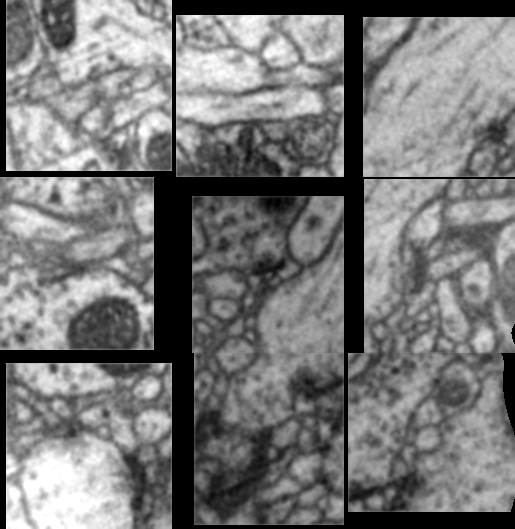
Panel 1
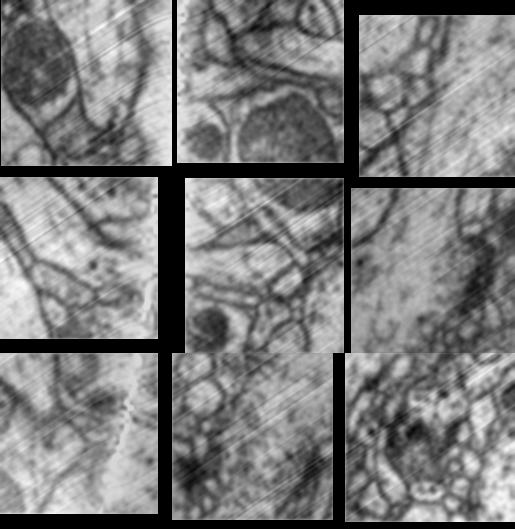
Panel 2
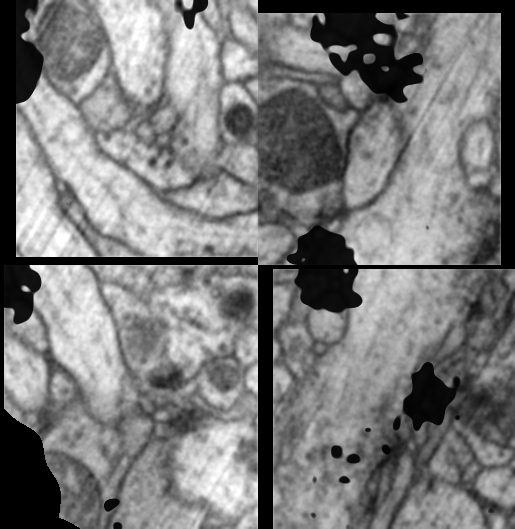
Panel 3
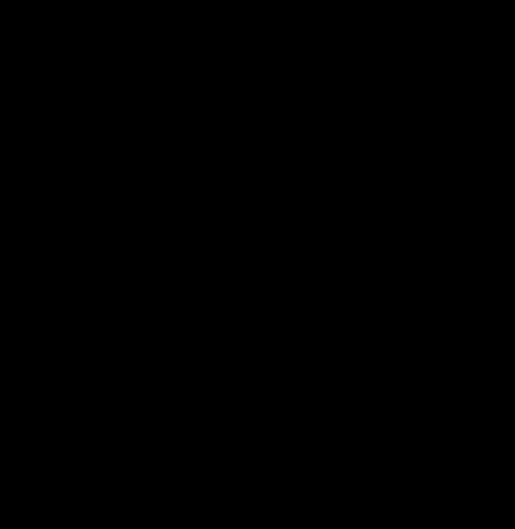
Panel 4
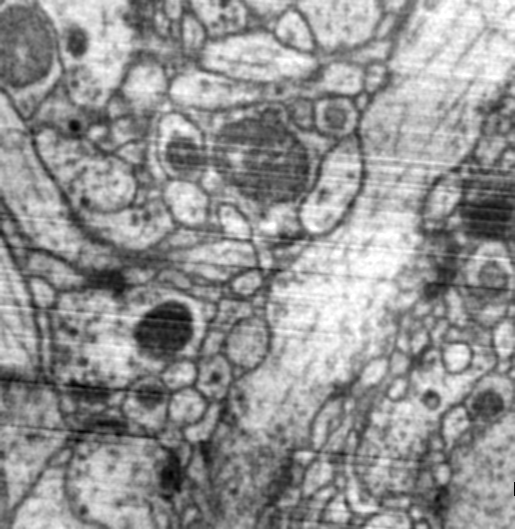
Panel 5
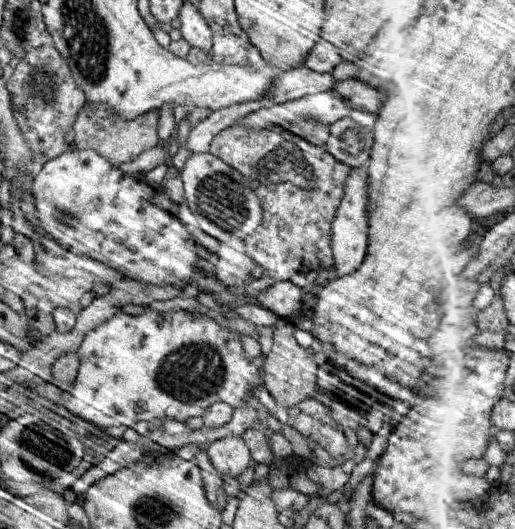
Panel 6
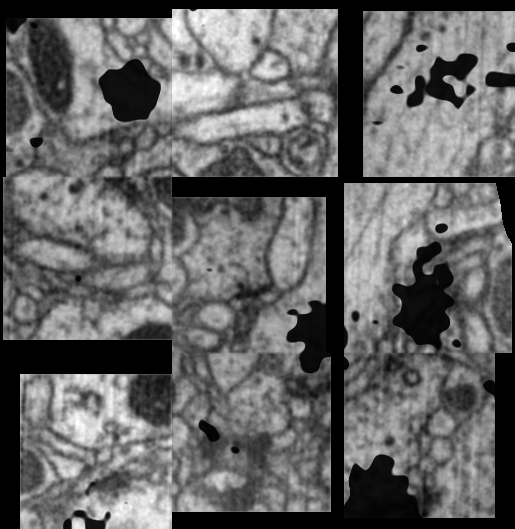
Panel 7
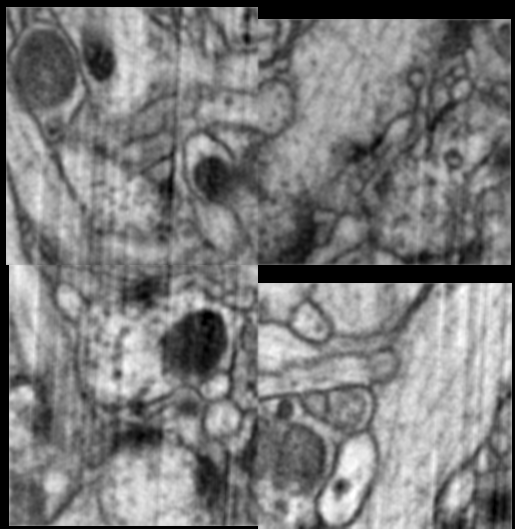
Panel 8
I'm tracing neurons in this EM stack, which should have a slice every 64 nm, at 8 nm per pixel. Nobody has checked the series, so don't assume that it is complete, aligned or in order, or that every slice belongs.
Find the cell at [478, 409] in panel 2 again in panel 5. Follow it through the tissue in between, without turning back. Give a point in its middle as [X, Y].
[459, 421]

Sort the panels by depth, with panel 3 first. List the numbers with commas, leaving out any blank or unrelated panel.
3, 2, 5, 8, 1, 7, 6

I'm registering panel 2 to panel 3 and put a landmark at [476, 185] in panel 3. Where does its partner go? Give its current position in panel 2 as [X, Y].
[471, 232]

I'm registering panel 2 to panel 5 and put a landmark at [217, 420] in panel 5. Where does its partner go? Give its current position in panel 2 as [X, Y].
[236, 413]

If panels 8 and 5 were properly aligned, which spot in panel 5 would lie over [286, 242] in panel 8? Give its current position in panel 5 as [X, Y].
[261, 477]

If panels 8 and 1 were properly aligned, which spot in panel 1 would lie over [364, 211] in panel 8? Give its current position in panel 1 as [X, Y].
[319, 452]

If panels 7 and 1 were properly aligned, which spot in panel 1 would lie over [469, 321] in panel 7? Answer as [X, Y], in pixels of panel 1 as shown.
[471, 314]

